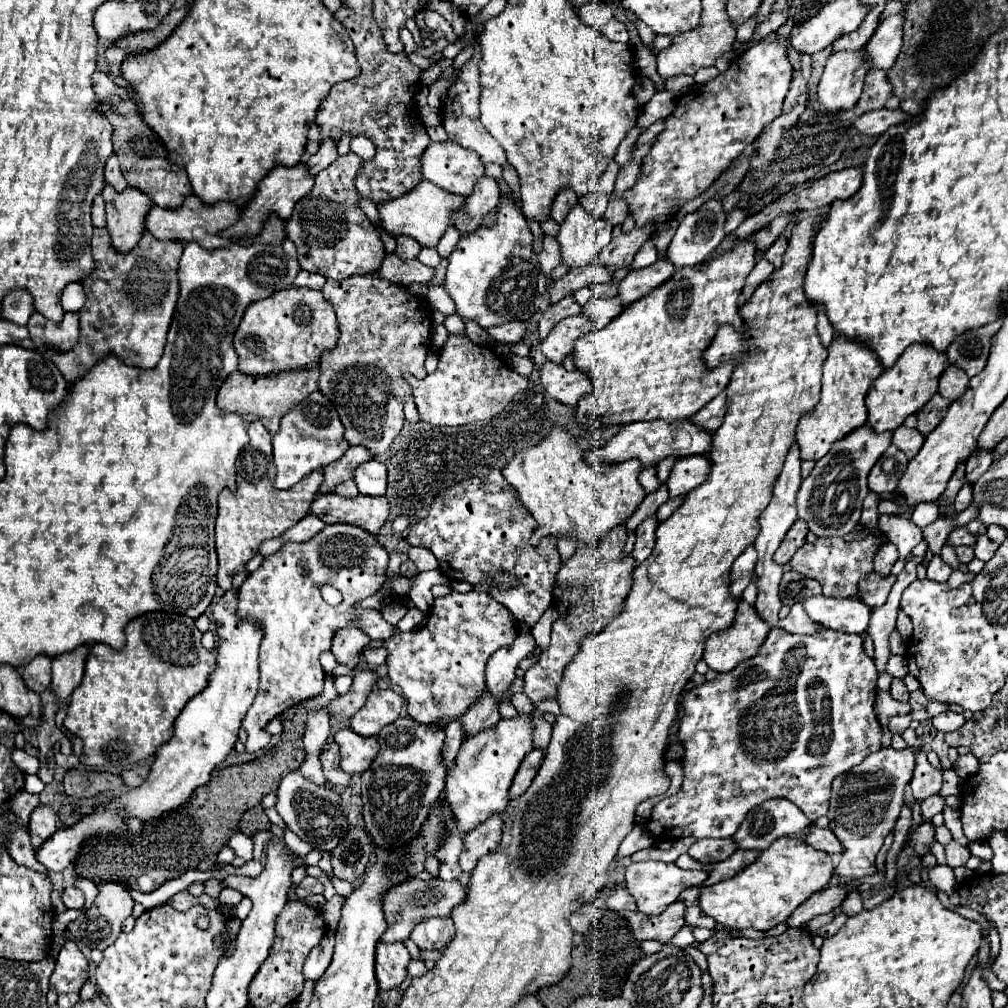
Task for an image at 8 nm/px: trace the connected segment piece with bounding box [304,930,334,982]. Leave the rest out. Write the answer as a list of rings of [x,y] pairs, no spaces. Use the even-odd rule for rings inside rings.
[[[326,932],[326,938],[322,938],[322,942],[308,954],[306,964],[304,964],[304,978],[316,982],[318,978],[322,978],[322,974],[326,972],[326,968],[332,962],[332,932]]]

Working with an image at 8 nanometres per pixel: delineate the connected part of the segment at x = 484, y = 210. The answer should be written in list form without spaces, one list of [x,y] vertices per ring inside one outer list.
[[[482,176],[476,186],[474,192],[468,196],[464,210],[460,210],[454,218],[454,226],[460,230],[462,236],[474,232],[480,224],[482,218],[496,208],[500,198],[500,188],[498,188],[498,180],[492,176]]]

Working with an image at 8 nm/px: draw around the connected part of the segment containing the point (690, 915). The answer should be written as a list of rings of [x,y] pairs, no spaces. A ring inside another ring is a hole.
[[[698,906],[686,908],[686,924],[700,926],[700,928],[716,928],[716,922],[710,916],[706,916]]]

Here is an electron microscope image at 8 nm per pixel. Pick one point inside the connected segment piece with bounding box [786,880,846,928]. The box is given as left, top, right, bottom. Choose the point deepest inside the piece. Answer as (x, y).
(831, 897)

